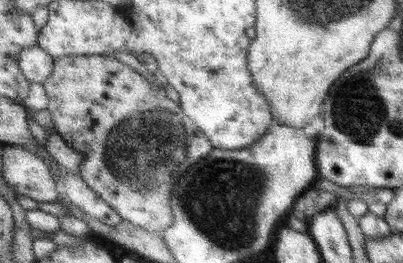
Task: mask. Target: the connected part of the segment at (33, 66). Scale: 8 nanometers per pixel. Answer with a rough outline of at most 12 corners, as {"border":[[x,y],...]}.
{"border":[[38,43],[19,53],[26,79],[44,84],[52,76],[53,58]]}

